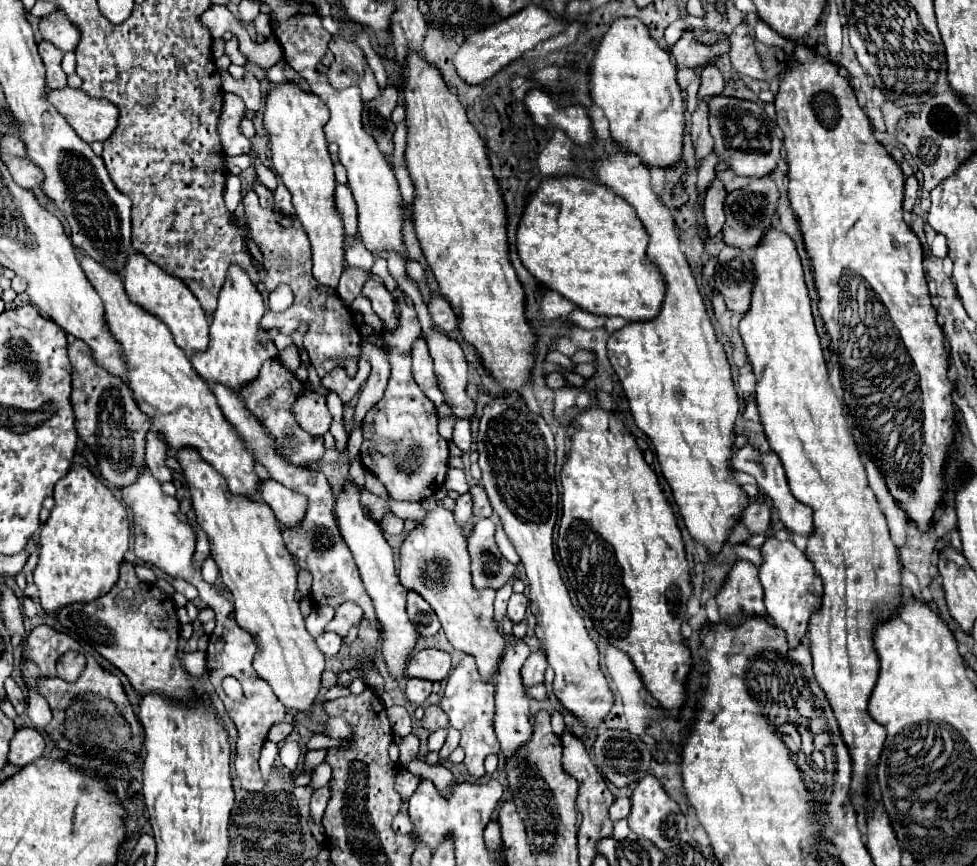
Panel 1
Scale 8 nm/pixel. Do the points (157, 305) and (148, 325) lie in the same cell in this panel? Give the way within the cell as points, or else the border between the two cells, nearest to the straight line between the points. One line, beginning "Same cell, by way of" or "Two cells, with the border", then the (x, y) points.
Two cells, with the border (124, 284), (129, 300), (133, 304), (137, 304), (138, 307), (143, 308), (145, 312), (161, 320), (171, 331), (177, 346), (181, 348)

